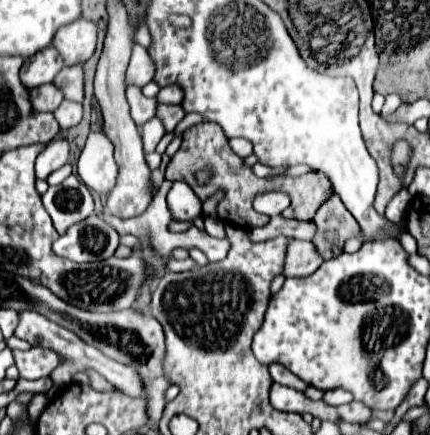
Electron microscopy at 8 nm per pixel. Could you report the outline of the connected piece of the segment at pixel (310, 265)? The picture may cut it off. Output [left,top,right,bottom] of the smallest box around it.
[283,238,323,278]

